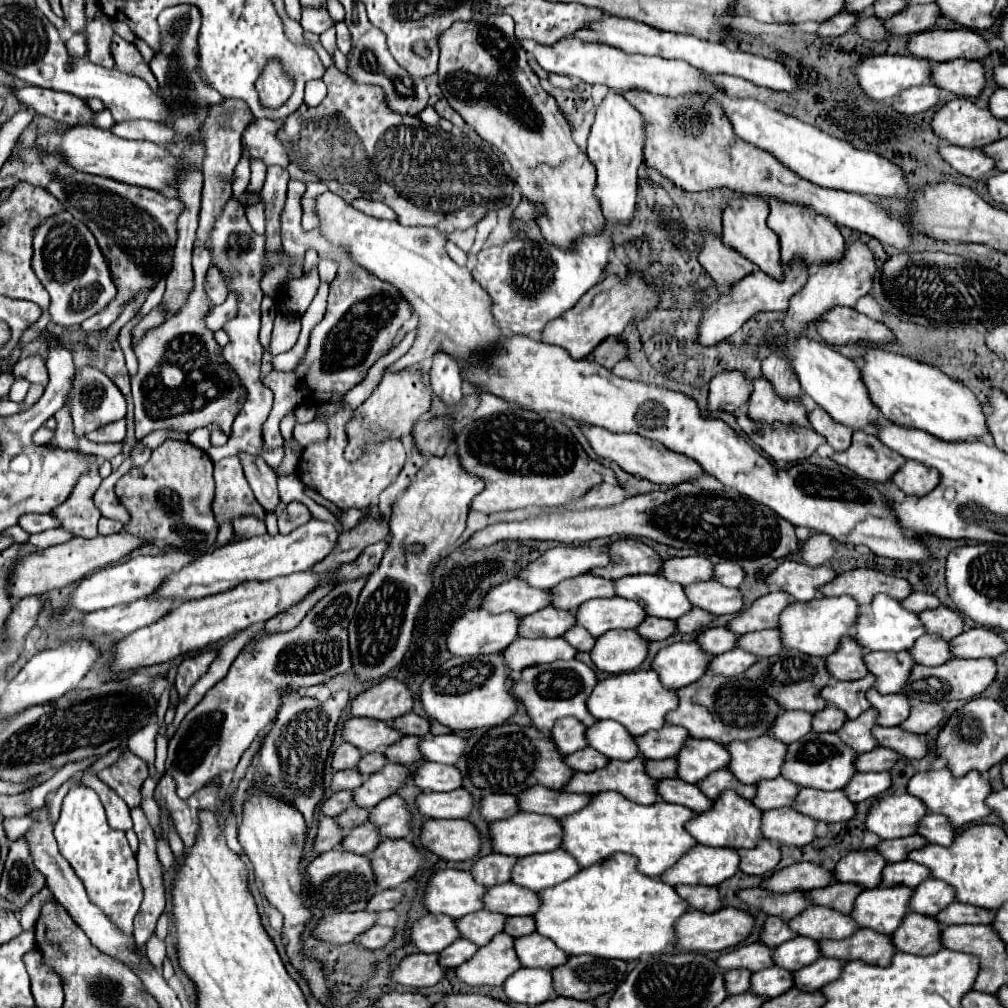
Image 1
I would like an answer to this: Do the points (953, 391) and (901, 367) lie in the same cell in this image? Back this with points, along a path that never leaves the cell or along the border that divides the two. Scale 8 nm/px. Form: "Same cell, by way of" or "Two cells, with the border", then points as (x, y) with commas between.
Same cell, by way of (927, 379)

